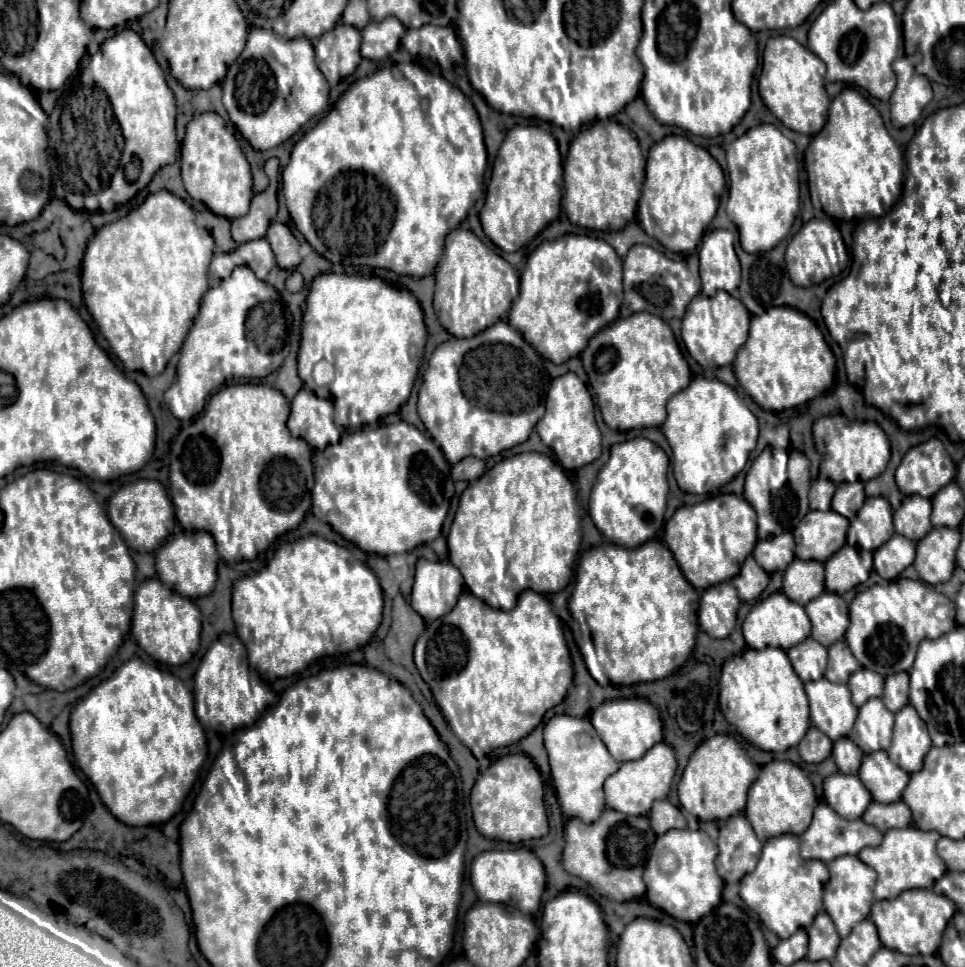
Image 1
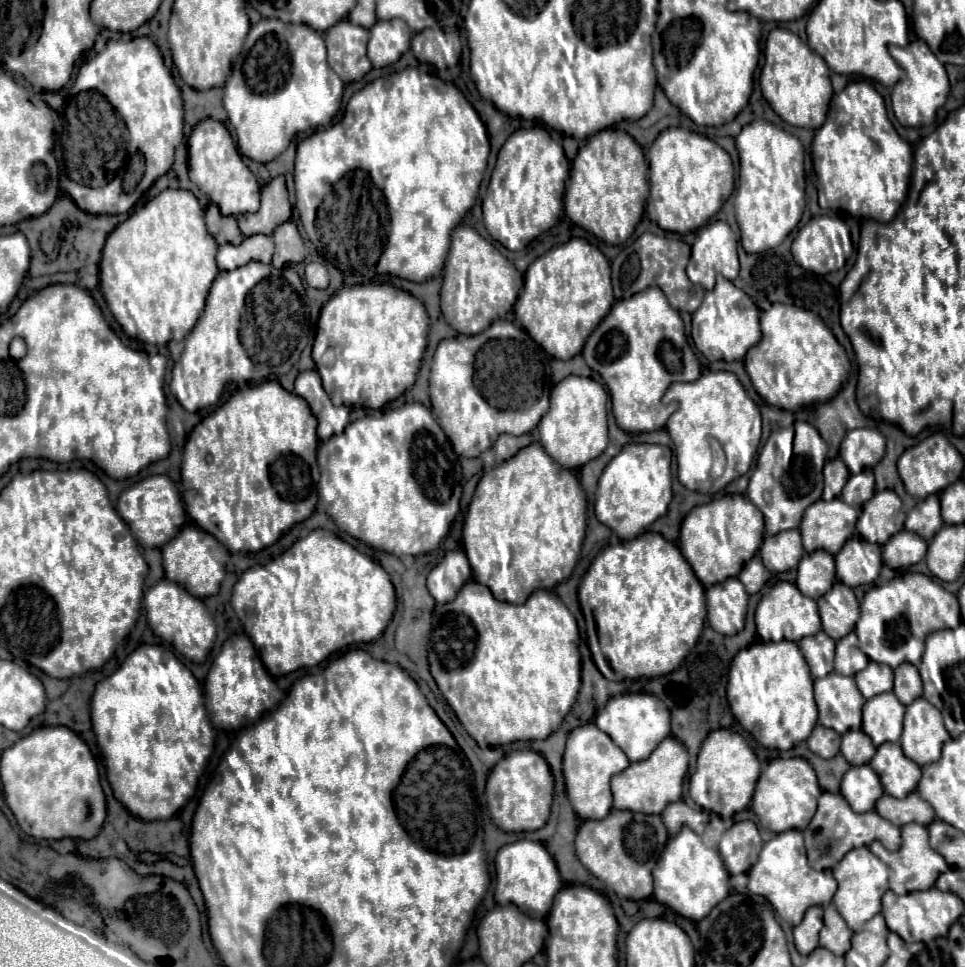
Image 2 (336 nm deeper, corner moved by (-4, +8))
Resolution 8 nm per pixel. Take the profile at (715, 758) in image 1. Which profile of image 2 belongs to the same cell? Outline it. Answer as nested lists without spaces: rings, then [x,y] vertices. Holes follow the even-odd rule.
[[[714,730],[702,742],[698,752],[696,772],[690,776],[690,798],[708,812],[720,818],[732,818],[736,812],[744,810],[754,794],[754,784],[760,774],[760,762],[746,740],[734,730]]]

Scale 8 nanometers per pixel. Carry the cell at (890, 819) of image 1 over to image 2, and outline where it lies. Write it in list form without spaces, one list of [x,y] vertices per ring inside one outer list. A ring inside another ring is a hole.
[[[910,792],[906,798],[894,798],[884,794],[876,802],[876,812],[894,826],[904,826],[908,822],[928,826],[934,820],[934,810],[930,808],[930,804],[926,804],[926,800],[918,796],[918,792]]]

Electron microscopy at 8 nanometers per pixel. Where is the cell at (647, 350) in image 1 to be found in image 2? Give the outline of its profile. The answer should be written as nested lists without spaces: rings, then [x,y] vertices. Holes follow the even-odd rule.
[[[646,288],[646,292],[638,292],[630,300],[620,300],[612,306],[610,314],[602,320],[602,324],[590,334],[584,344],[582,356],[586,364],[598,372],[604,384],[610,390],[612,412],[618,426],[626,432],[652,432],[664,428],[668,414],[664,414],[662,396],[672,382],[694,382],[698,372],[698,360],[686,340],[684,324],[678,310],[670,308],[664,292],[660,288]]]

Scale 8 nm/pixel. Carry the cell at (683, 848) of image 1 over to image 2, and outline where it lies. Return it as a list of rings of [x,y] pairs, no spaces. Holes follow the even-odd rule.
[[[682,828],[676,836],[672,836],[662,850],[658,864],[654,866],[654,898],[660,904],[670,906],[684,918],[694,922],[706,918],[710,910],[720,904],[730,892],[730,874],[726,872],[716,850],[704,846],[702,838],[690,828]]]

